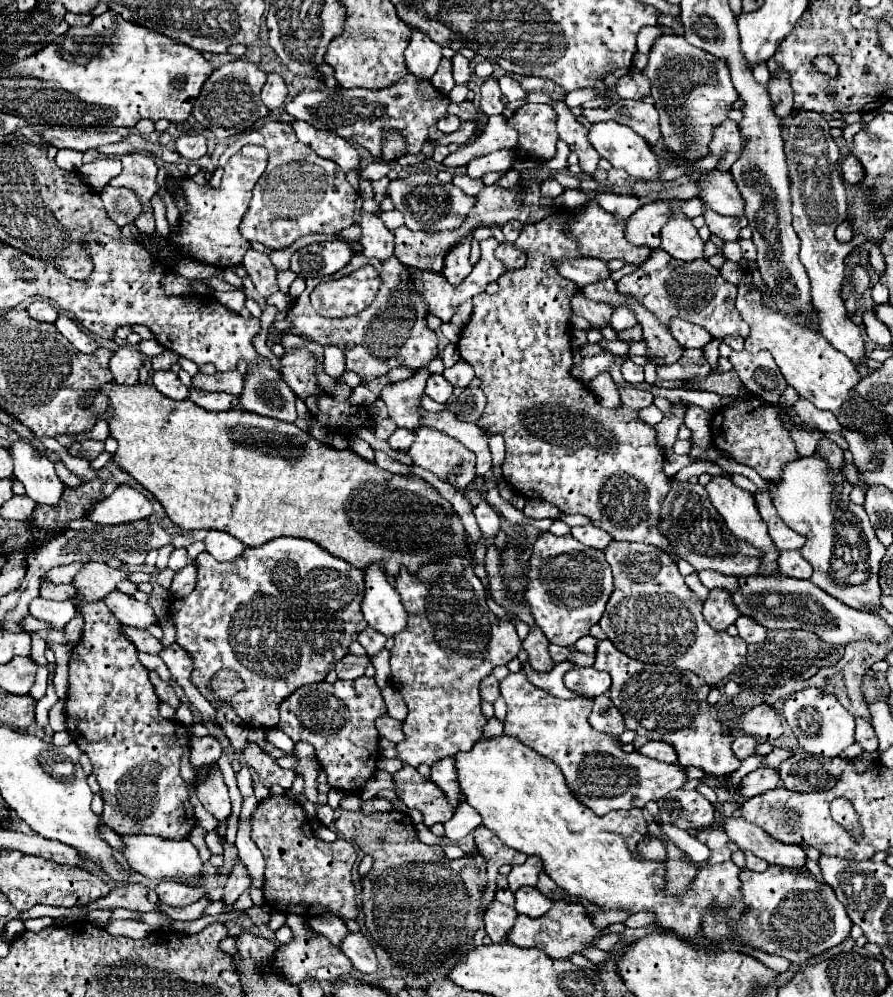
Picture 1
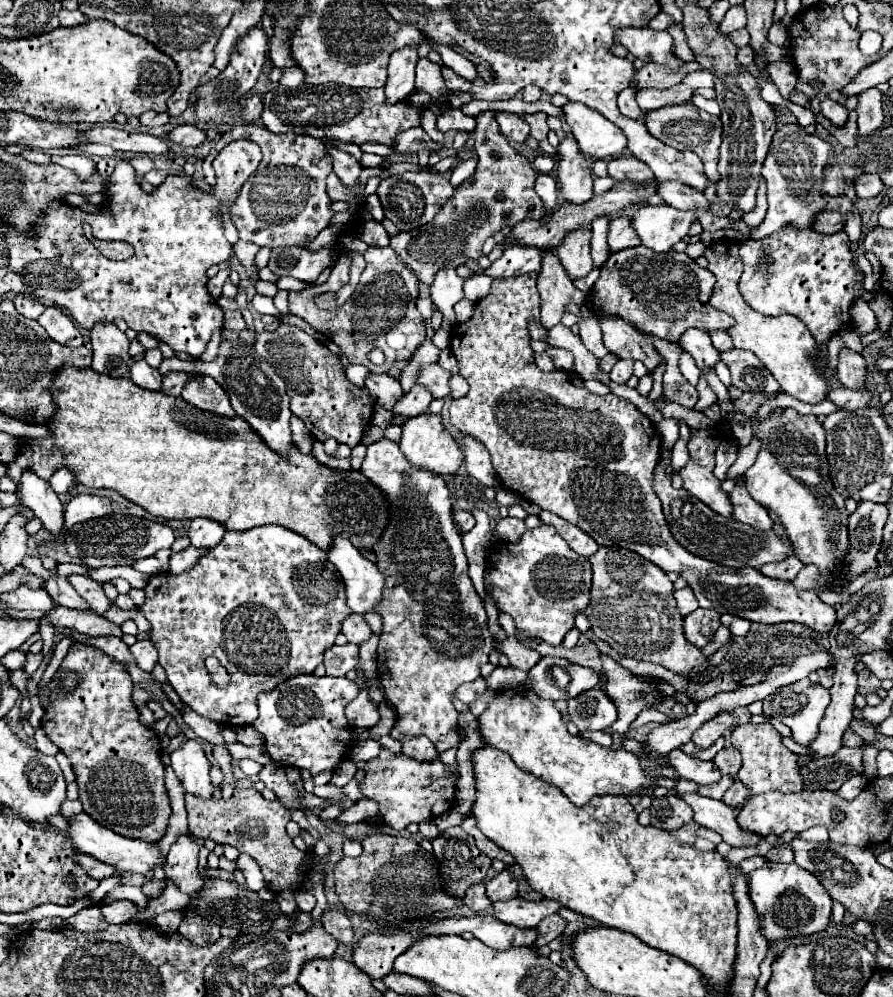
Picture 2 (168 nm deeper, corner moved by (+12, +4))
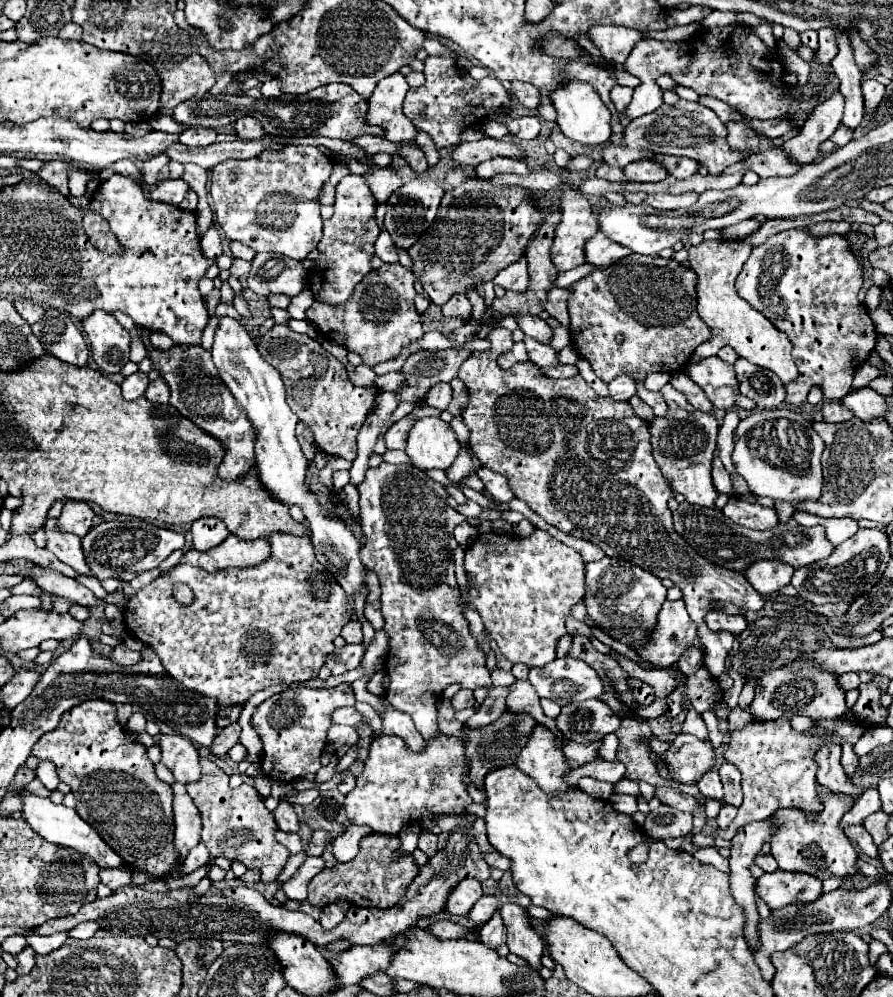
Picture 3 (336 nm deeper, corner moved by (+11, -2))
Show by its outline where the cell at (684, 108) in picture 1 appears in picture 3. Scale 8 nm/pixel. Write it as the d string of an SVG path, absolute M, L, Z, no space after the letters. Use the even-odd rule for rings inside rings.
M598 25L598 27L590 29L590 39L602 51L606 63L616 65L616 63L624 63L632 51L632 47L646 37L644 37L644 33L630 29L630 27Z

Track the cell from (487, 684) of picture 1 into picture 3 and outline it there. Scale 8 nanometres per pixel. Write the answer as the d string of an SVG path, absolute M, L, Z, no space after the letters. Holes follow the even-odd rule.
M460 689L454 697L452 697L452 707L454 709L466 709L466 707L474 707L476 699L474 693L470 689Z

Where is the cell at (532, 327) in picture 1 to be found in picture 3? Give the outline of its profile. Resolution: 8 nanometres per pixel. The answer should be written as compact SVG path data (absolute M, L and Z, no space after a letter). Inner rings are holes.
M494 327L494 329L488 333L486 341L490 343L490 349L488 349L488 351L472 351L472 355L460 365L460 375L458 375L458 377L464 381L464 385L466 385L466 389L468 389L468 393L470 393L470 403L468 403L466 411L462 413L462 419L464 419L466 427L470 429L470 437L468 437L470 451L480 459L480 463L482 463L484 467L488 467L488 469L492 469L492 471L504 475L504 477L508 479L508 485L510 485L510 489L514 491L514 495L516 495L518 499L526 501L528 507L534 509L538 515L542 515L550 525L558 527L560 531L564 531L564 533L568 533L568 535L574 535L574 537L578 537L578 539L586 539L586 541L594 543L594 545L600 547L608 557L618 557L618 559L630 561L630 563L634 563L634 565L638 565L638 567L642 567L642 569L654 573L654 575L660 577L660 579L670 579L676 587L680 587L680 591L682 591L682 595L684 595L682 599L684 599L684 603L686 603L686 609L688 609L692 621L698 625L698 637L700 637L700 641L702 641L702 645L704 645L704 651L706 651L704 667L706 667L714 677L720 677L720 675L726 671L726 669L724 669L724 659L726 659L728 651L730 651L732 645L734 645L734 637L732 637L730 633L710 631L710 629L706 627L706 623L704 623L706 613L710 613L710 611L722 611L722 613L726 613L726 615L746 615L746 613L750 613L750 611L752 611L752 613L760 613L760 611L764 611L766 601L762 599L760 593L756 593L756 589L746 581L746 577L744 577L742 573L730 571L730 569L724 569L724 567L718 567L718 565L706 561L706 559L700 557L694 549L690 549L690 545L674 531L674 527L672 527L672 511L668 509L670 489L668 489L668 485L664 483L664 477L662 477L662 473L660 473L660 469L658 469L658 465L656 465L656 461L654 461L654 457L652 457L648 421L636 417L634 411L632 411L632 405L630 405L628 401L614 401L612 397L598 397L582 377L578 377L578 379L550 379L550 377L542 375L532 363L514 363L510 369L502 369L502 367L498 365L498 357L500 357L502 353L510 351L512 345L514 345L512 331L508 331L508 329L504 329L504 327Z

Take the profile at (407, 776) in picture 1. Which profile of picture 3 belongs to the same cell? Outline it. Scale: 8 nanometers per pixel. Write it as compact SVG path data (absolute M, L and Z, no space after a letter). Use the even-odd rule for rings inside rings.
M380 735L370 745L370 755L364 761L364 771L356 777L356 787L346 795L344 811L354 825L368 825L372 831L382 835L398 835L406 823L420 821L426 817L440 817L448 813L464 813L464 807L472 803L462 783L464 771L464 745L458 737L442 735L438 741L428 741L426 753L410 753L400 737Z

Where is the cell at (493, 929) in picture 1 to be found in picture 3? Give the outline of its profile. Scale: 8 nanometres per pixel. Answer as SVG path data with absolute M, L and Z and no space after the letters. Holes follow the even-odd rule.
M474 879L460 881L454 891L450 893L450 901L446 905L446 911L452 915L468 915L474 903L482 897L482 887Z

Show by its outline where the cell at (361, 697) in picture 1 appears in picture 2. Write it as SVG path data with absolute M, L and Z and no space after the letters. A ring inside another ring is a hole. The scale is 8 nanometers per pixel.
M297 675L257 697L259 717L253 727L263 735L265 749L277 765L307 769L315 777L335 769L343 761L347 745L353 745L353 729L343 709L357 693L355 681L347 677Z

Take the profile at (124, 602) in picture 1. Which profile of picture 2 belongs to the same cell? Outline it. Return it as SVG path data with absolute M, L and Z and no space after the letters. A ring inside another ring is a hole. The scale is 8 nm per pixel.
M69 575L67 581L73 585L73 589L75 589L97 613L103 615L103 613L111 607L111 601L105 597L101 583L93 581L93 579L89 579L89 577L83 577L83 575Z

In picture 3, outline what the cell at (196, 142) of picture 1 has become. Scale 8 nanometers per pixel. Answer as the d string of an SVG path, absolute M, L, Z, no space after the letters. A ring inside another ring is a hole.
M190 127L180 135L180 143L188 147L208 147L216 143L218 133L214 129L204 129L204 127Z

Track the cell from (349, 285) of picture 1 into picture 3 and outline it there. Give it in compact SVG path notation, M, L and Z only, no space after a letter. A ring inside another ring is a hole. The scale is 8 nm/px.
M350 173L336 185L334 217L324 221L324 235L322 235L322 241L318 243L318 251L322 253L318 257L318 265L316 265L318 275L310 275L310 291L314 293L316 301L324 301L330 305L344 303L350 297L350 293L354 291L354 287L362 281L362 277L370 271L370 257L374 255L374 241L380 233L376 219L374 219L374 211L376 211L376 201L368 189L368 183L364 177Z

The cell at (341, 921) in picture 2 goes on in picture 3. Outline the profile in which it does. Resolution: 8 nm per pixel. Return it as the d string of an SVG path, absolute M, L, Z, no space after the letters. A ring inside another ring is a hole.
M338 901L338 903L326 905L324 911L322 911L322 915L320 915L320 925L322 925L324 929L336 927L338 923L342 923L346 911L348 911L348 901Z

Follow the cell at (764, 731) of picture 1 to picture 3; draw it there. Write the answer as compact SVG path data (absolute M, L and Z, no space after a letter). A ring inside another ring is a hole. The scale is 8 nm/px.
M678 733L668 753L662 757L664 767L678 783L694 785L702 773L716 765L716 751L710 739L698 739L688 733Z

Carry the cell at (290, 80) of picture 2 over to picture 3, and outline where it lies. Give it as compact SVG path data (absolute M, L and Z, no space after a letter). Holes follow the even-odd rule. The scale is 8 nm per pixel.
M270 79L262 85L262 95L264 97L278 97L282 93L282 81L280 79Z

